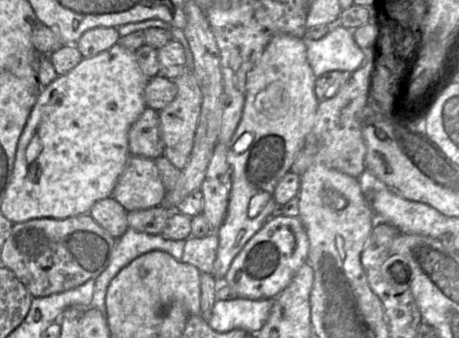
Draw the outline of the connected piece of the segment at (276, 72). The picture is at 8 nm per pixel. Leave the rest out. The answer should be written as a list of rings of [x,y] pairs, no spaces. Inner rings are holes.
[[[287,34],[273,36],[254,67],[247,74],[246,95],[241,119],[227,148],[227,161],[231,166],[231,191],[227,213],[222,225],[215,231],[219,244],[212,275],[220,283],[223,282],[233,259],[271,217],[276,205],[275,188],[281,178],[290,171],[307,135],[314,126],[319,103],[314,93],[316,79],[307,59],[307,49],[303,39]],[[272,83],[281,83],[288,96],[288,110],[284,116],[278,119],[267,117],[261,107],[262,92]]]

